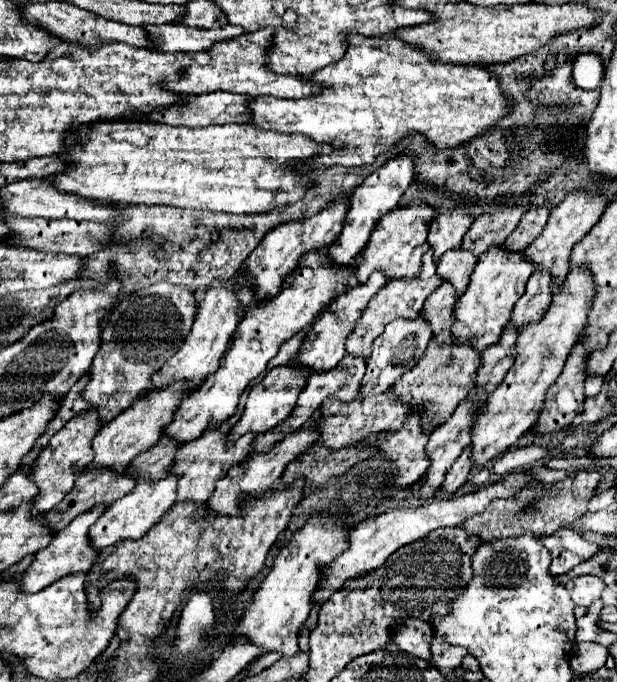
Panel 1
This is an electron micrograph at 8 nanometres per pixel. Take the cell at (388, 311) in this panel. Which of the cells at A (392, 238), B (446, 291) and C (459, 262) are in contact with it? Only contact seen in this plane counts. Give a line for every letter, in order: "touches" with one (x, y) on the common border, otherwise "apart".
A: touches (412, 277)
B: touches (428, 296)
C: touches (437, 273)

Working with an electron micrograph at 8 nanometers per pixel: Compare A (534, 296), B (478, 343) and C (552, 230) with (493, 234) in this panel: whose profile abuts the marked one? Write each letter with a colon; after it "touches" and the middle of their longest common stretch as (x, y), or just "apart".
A: apart
B: touches (489, 250)
C: apart

